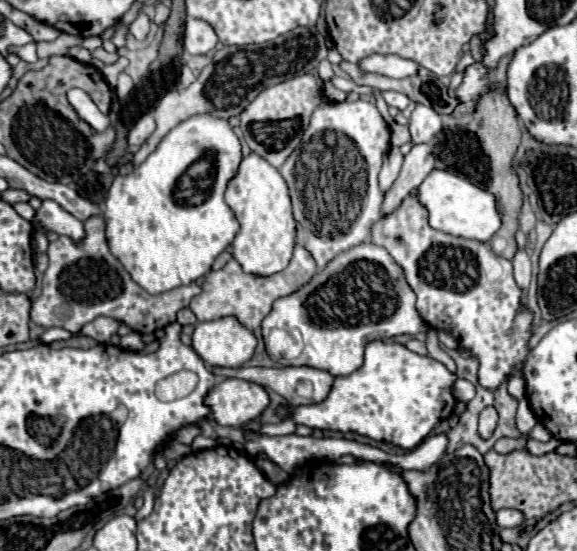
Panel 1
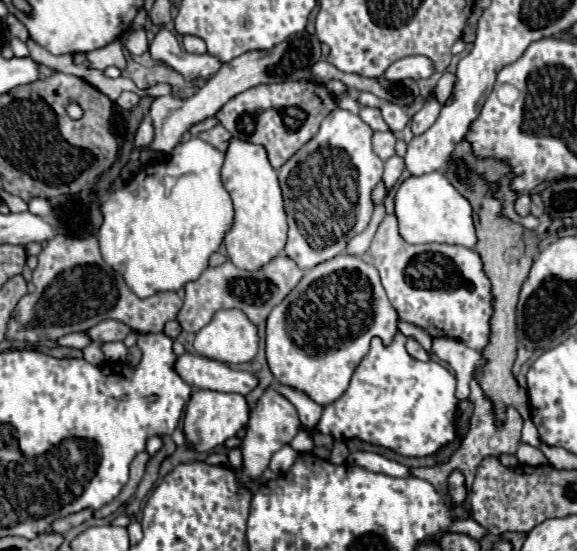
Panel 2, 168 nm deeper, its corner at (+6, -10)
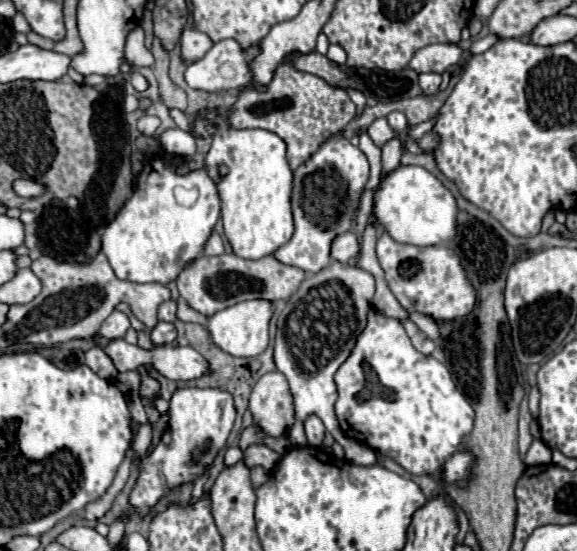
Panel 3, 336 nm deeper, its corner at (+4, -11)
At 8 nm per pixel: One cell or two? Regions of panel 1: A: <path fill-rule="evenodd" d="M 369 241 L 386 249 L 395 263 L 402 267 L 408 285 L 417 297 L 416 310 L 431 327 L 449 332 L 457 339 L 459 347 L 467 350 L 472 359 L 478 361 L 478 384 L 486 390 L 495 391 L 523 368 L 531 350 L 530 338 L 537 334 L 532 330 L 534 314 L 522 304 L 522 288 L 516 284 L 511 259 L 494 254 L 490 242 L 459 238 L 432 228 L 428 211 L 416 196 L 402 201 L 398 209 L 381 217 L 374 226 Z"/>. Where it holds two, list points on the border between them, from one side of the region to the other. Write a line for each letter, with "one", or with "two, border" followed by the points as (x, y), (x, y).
A: one

